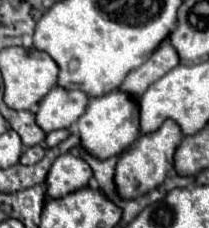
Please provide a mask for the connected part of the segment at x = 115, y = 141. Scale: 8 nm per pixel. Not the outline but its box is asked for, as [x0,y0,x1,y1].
[77,90,139,160]

